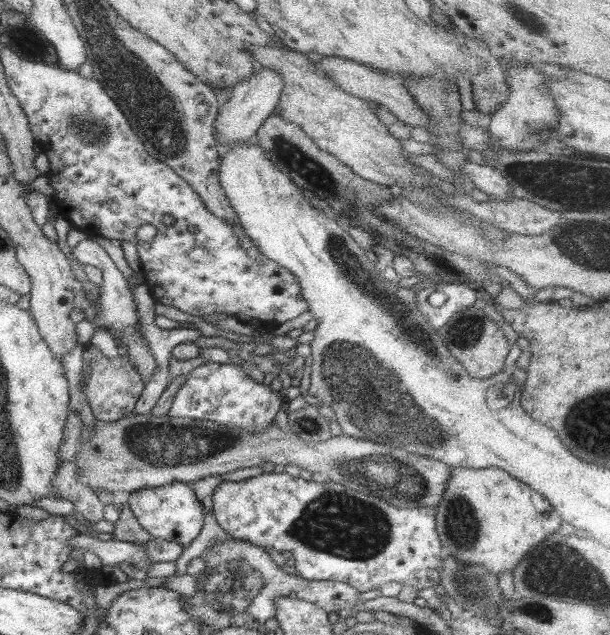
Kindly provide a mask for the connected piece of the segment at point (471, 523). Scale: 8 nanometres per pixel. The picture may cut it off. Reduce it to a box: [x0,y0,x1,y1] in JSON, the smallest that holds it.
[436,467,562,575]

